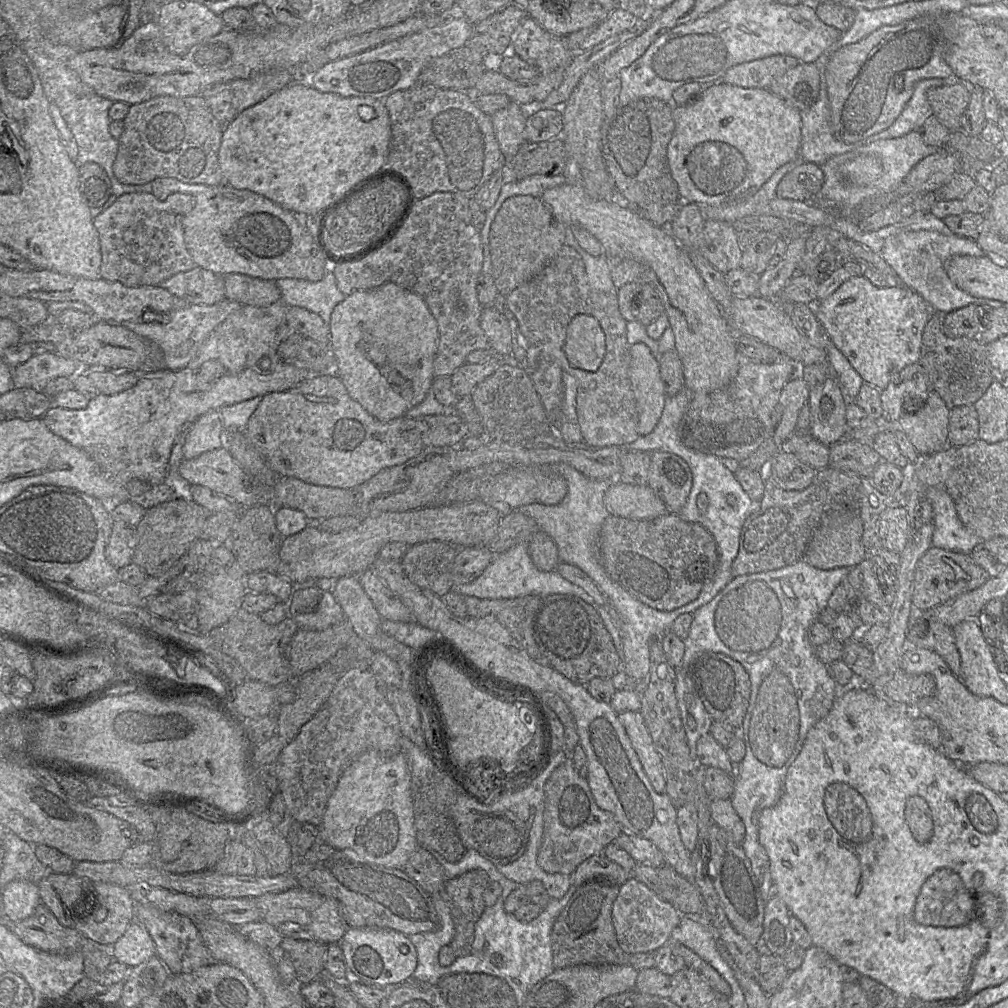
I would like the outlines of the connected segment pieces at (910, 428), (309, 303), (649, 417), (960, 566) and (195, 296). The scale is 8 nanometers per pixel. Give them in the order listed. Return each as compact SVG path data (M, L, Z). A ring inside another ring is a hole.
M930 390L922 407L896 422L919 455L932 455L948 446L949 413L945 402Z
M331 266L318 282L283 278L275 280L275 283L281 292L281 302L288 307L297 306L317 314L328 326L334 307L346 298L336 285Z
M643 343L630 345L629 377L638 410L637 431L640 436L650 433L657 424L667 394L661 379L658 358Z
M931 547L918 561L912 590L914 608L928 611L982 586L988 574L978 566L970 555L952 553Z
M199 266L192 270L179 272L171 276L160 286L168 290L172 295L185 299L190 305L213 305L225 300L225 287L222 276L216 275Z

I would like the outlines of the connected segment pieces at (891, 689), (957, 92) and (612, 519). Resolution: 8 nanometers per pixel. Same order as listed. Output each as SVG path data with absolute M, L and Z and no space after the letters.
M898 669L883 691L890 701L916 706L920 699L934 694L935 680L931 675L909 674Z
M965 83L931 88L927 93L933 115L950 131L961 130L962 120L971 99Z
M667 513L653 519L609 515L599 537L600 561L609 577L644 604L672 611L695 600L718 570L720 557L713 535L701 524Z

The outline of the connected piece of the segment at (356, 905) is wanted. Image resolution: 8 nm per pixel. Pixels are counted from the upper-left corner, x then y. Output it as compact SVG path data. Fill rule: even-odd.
M294 820L290 826L289 832L286 839L291 848L291 868L290 874L297 880L299 888L308 889L315 891L323 896L327 896L337 900L340 906L341 915L348 928L358 928L358 929L389 929L400 932L406 936L411 936L422 932L434 932L440 928L440 919L434 907L432 896L427 891L425 891L421 885L408 876L402 869L396 869L391 867L379 866L373 863L364 862L362 860L354 860L340 850L327 844L318 827L309 823L303 823Z

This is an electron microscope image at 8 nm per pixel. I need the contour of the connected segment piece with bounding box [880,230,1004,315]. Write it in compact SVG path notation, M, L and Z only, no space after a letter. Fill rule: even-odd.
M903 230L886 238L880 255L904 285L916 291L933 311L942 315L969 304L991 305L991 308L1004 305L997 300L977 298L966 293L958 288L947 275L945 263L949 258L961 255L974 257L986 255L973 239L955 234L944 235L936 231Z

